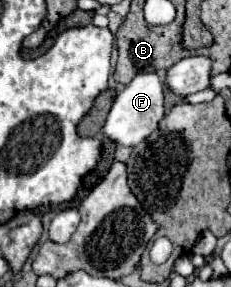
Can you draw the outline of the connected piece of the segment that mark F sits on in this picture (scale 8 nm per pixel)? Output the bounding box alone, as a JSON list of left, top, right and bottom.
[103,73,165,147]

